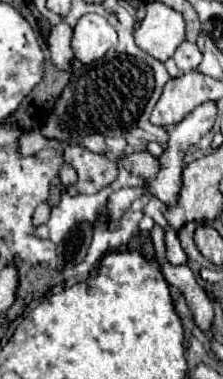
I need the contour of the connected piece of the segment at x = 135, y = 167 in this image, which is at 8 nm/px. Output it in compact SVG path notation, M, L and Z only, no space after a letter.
M138 151L138 153L132 153L132 155L124 155L122 165L126 165L126 169L132 175L138 175L142 181L154 179L156 173L158 173L158 159L152 157L148 151Z

